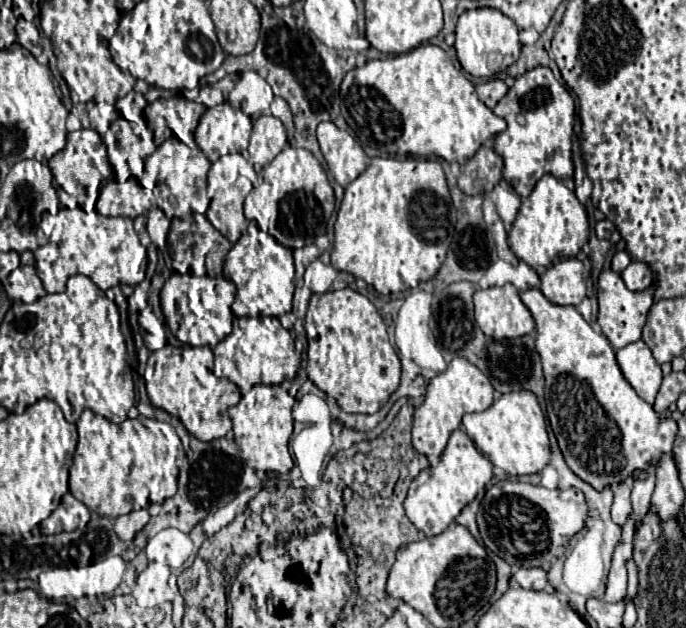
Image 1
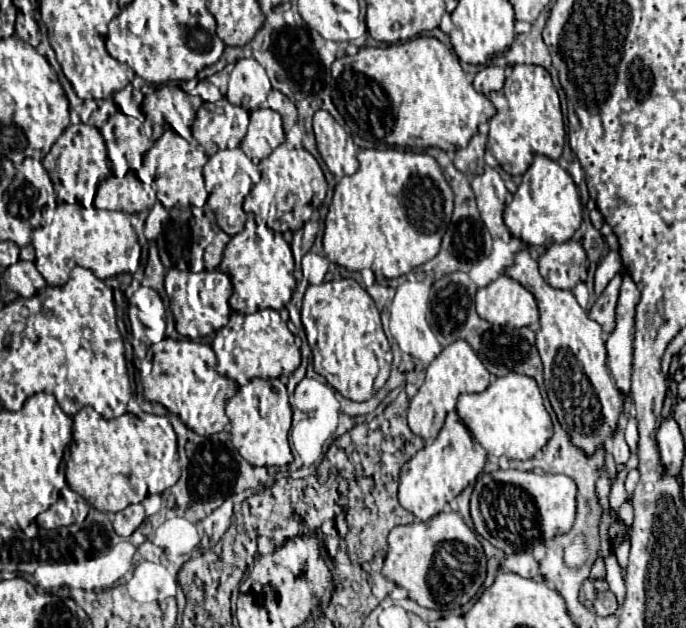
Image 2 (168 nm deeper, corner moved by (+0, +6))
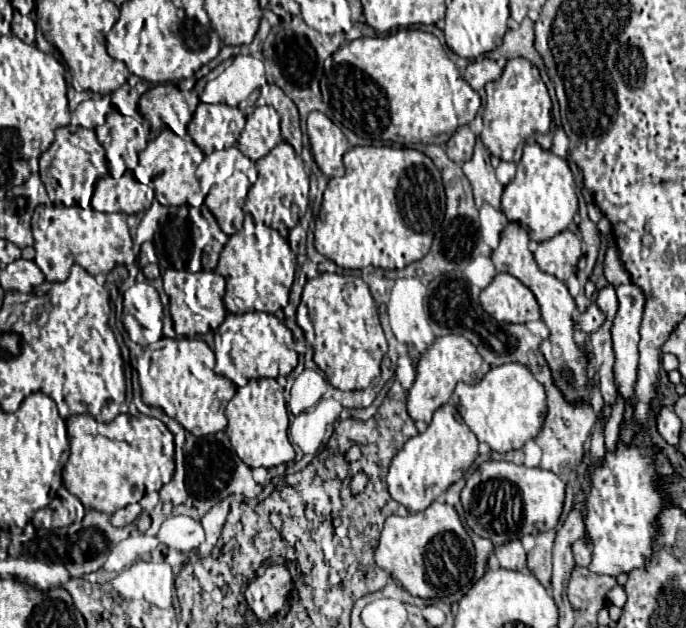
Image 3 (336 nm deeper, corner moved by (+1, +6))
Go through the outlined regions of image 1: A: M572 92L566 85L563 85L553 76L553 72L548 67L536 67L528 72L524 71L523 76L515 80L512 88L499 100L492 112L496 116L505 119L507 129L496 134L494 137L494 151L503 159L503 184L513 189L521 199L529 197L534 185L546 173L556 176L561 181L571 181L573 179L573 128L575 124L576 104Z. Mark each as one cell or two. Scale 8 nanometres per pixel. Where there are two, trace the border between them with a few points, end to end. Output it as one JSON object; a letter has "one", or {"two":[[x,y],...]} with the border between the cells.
{"A":"one"}

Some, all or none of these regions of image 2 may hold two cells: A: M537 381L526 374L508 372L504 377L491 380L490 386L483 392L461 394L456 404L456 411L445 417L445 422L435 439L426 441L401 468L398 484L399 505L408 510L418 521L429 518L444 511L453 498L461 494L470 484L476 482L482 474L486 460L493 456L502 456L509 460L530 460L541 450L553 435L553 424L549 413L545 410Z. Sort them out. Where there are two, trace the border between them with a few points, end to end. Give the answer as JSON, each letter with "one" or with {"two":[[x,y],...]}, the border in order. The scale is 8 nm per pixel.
{"A":{"two":[[456,410],[458,417],[470,434],[490,456]]}}

